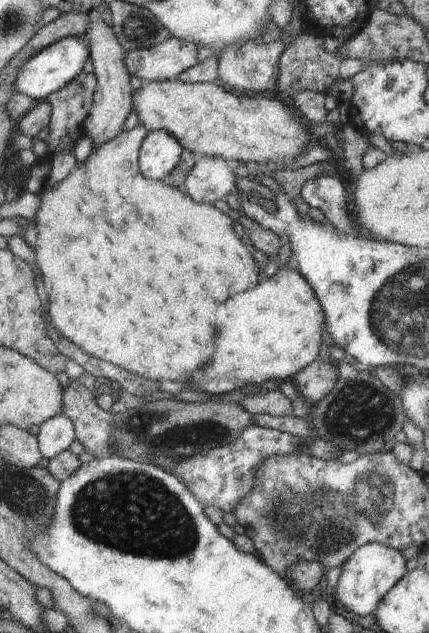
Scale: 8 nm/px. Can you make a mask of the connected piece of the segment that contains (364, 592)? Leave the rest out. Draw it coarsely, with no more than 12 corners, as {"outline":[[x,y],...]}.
{"outline":[[379,543],[343,564],[336,601],[359,614],[406,573],[406,559]]}

